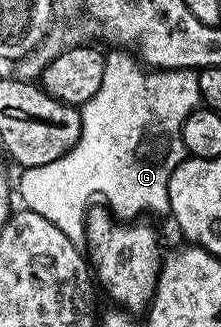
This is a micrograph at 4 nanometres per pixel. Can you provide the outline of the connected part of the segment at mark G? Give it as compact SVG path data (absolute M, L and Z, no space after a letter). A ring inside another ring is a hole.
M127 51L108 52L106 59L105 79L101 83L101 91L97 91L97 95L91 100L91 117L89 113L89 128L85 135L61 159L45 163L41 167L23 169L19 185L17 181L18 200L20 197L26 208L41 215L41 219L53 223L57 231L76 243L82 242L87 236L87 210L96 199L101 199L102 204L119 219L142 218L146 209L151 213L164 214L170 210L169 179L177 166L185 160L183 124L187 116L201 105L199 74L196 70L148 71L140 67L136 58Z

